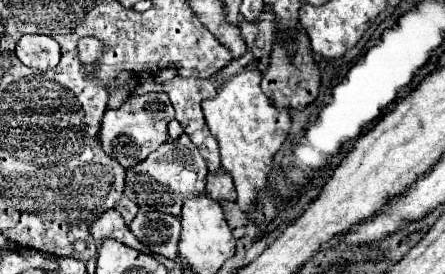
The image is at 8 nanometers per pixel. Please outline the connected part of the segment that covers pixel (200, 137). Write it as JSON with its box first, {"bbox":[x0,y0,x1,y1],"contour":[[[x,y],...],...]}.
{"bbox":[164,77,220,171],"contour":[[[174,77],[164,85],[164,91],[168,93],[176,119],[180,119],[182,129],[190,135],[194,145],[200,149],[204,159],[208,161],[210,171],[220,169],[220,153],[216,145],[216,137],[212,137],[200,103],[212,95],[216,95],[216,87],[210,79],[198,79],[198,77]]]}

